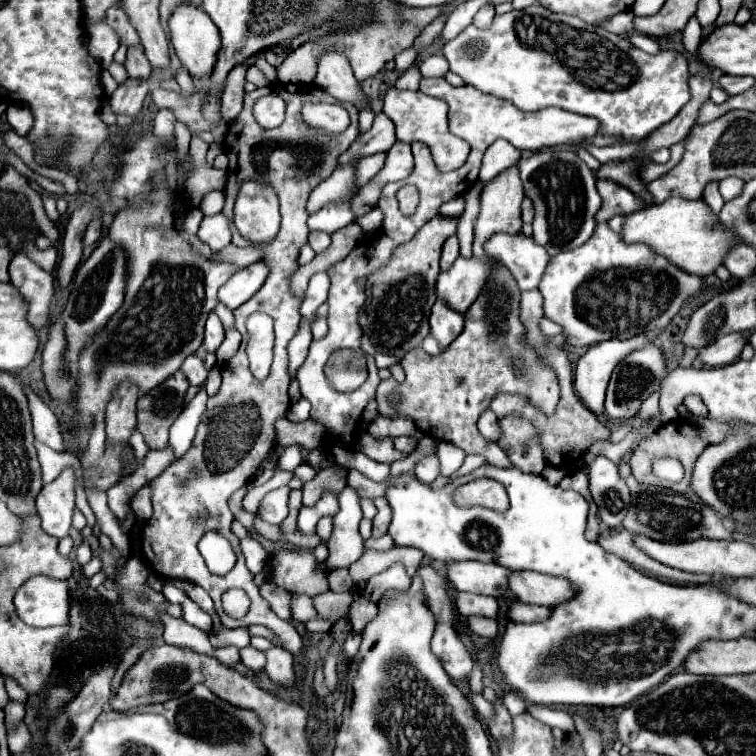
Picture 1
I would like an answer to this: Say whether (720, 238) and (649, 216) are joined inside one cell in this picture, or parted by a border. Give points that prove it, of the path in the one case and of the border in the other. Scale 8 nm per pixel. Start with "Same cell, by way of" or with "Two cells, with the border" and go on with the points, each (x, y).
Same cell, by way of (685, 230)

